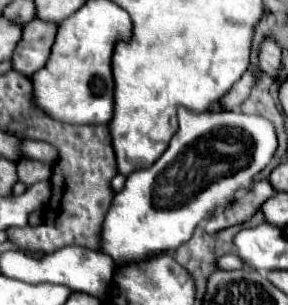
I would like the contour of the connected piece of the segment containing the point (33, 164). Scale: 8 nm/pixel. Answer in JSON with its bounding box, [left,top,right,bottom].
[17,159,51,189]

